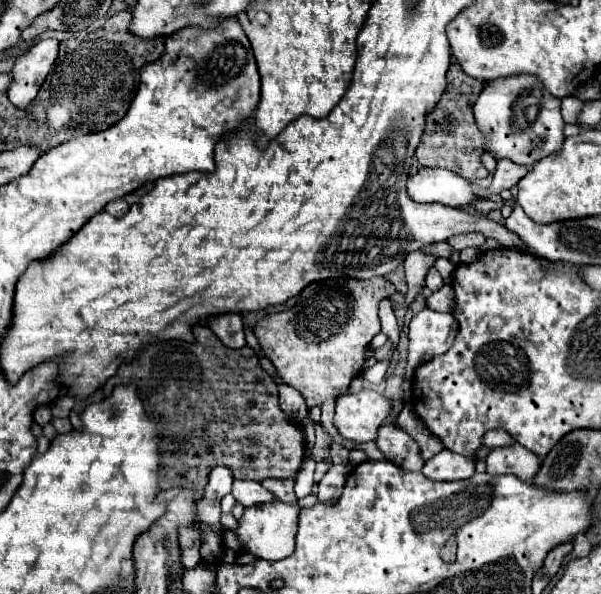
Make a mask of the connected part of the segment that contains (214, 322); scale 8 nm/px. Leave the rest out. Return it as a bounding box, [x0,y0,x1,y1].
[208,314,246,348]

